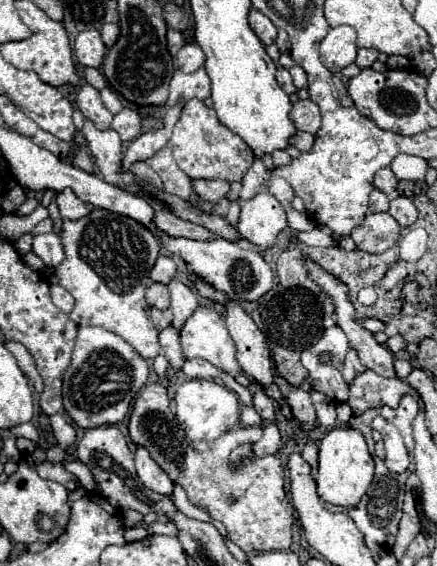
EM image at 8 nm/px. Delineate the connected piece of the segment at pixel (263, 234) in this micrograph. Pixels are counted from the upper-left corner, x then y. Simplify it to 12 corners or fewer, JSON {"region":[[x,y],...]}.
{"region":[[270,194],[242,202],[238,234],[260,250],[288,226]]}

